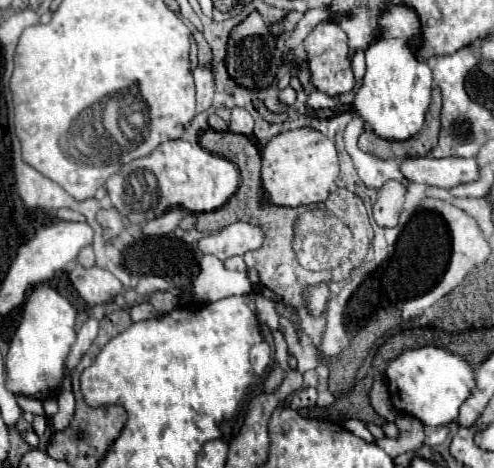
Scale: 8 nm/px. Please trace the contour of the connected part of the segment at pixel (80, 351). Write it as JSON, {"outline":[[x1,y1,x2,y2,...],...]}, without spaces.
{"outline":[[87,319,87,323,79,329,79,333,77,333,77,343,73,345,73,349,71,349,71,353,69,353,67,361,65,361,67,371,75,369,77,363,81,361,81,357,83,357,85,353,89,353,91,343,93,343,95,337,97,337,97,327,99,327,99,321,95,321,95,319]]}

